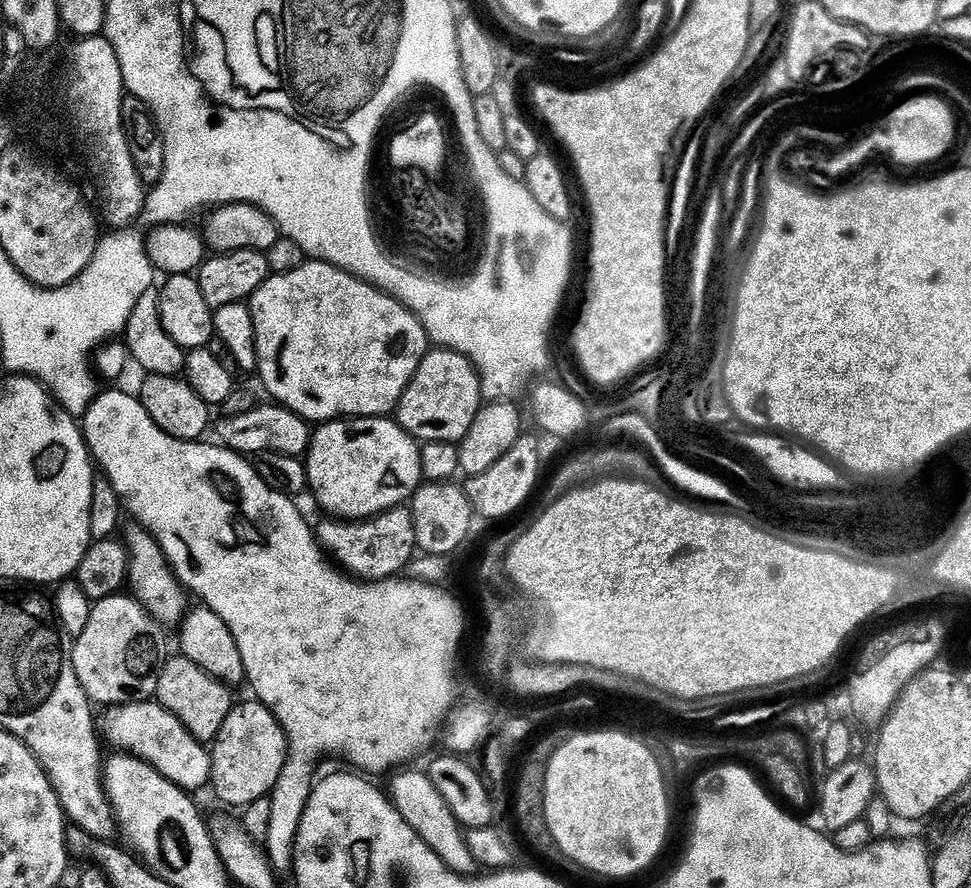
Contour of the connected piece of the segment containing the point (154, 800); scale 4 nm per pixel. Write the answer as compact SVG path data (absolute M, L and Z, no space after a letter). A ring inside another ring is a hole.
M114 754L105 762L104 768L102 764L102 788L106 793L108 791L108 800L112 803L112 812L116 815L116 824L120 827L120 836L125 845L137 857L141 854L146 854L146 859L143 863L149 869L154 866L156 858L162 858L166 855L166 844L158 844L158 838L166 838L166 836L158 836L158 826L166 826L166 818L178 818L178 822L184 826L182 832L188 838L188 850L185 858L192 857L196 860L196 868L208 868L208 872L212 872L212 868L216 868L216 862L220 859L220 855L216 853L216 841L213 833L208 833L208 828L204 825L204 820L200 817L200 812L196 809L196 804L192 801L193 797L184 789L179 788L176 784L172 784L162 774L158 774L158 770L154 770L146 763L145 760L139 760L136 756L129 756L127 754Z

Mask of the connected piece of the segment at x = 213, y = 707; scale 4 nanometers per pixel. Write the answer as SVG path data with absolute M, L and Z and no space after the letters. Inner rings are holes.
M173 654L169 660L167 657L161 663L156 678L155 699L158 703L166 710L170 710L170 714L174 714L174 718L178 718L178 722L182 722L182 726L186 726L186 730L190 730L190 734L195 740L205 746L211 745L218 730L222 730L222 722L226 720L232 709L233 689L223 681L206 674L206 670L194 666L194 662L190 662L185 656L179 654Z

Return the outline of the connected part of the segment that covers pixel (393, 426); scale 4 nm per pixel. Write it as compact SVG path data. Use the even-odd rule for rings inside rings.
M357 416L321 423L312 433L306 467L308 488L326 513L352 522L403 505L422 480L417 441L395 419L383 416Z

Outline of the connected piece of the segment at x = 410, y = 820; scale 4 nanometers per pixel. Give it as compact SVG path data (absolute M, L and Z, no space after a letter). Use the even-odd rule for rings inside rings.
M423 771L398 773L389 782L386 792L398 814L402 814L402 818L416 831L418 838L422 838L422 842L426 842L426 846L430 846L430 850L434 850L434 854L442 858L446 867L453 870L472 870L468 868L477 867L469 841L464 834L460 834L461 825L454 818L450 806L446 806L442 794L438 794L438 790L428 781Z

